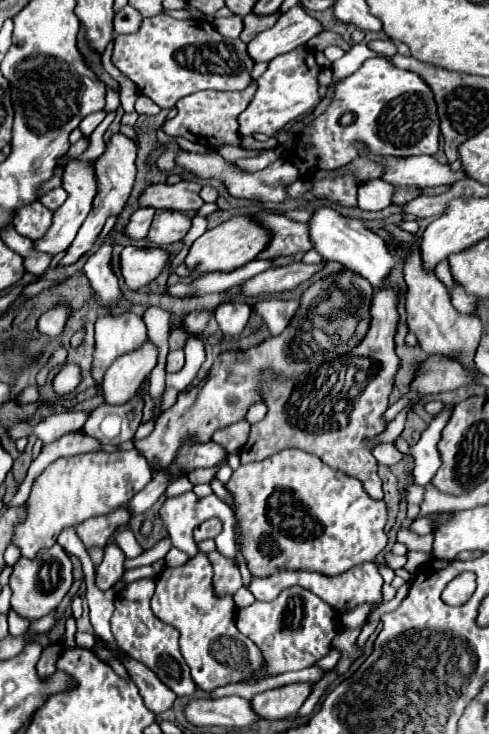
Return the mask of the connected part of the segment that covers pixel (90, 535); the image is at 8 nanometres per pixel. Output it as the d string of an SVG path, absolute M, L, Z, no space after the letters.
M118 508L118 510L112 510L110 514L104 514L104 516L96 516L96 518L90 518L86 522L82 522L78 528L76 528L76 534L80 536L80 540L84 542L86 548L90 546L100 546L104 548L108 538L124 528L128 524L128 520L132 518L130 510L128 508Z

